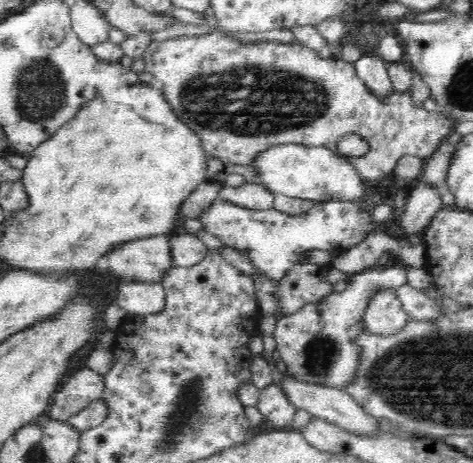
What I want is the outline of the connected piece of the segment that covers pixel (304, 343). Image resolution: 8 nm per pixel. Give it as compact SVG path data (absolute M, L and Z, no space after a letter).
M397 264L387 270L368 269L348 276L346 290L332 293L322 301L305 305L297 313L277 318L274 328L276 348L287 372L306 382L343 388L358 368L358 348L351 342L362 330L360 318L376 294L405 284L408 270Z

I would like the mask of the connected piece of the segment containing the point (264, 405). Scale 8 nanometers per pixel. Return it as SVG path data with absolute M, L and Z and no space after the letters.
M274 383L259 393L255 407L264 416L264 422L278 429L291 428L296 408L288 402L284 393Z

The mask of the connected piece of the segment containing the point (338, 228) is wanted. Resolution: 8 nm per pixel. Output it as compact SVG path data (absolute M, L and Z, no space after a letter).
M219 199L214 202L212 208L206 210L206 214L200 218L200 221L204 223L206 233L216 236L224 246L237 249L252 262L254 268L264 273L266 278L270 277L277 281L288 273L288 270L305 260L306 252L324 250L336 256L342 250L360 244L370 231L375 230L372 213L356 202L320 202L315 203L306 212L288 215L288 213L279 212L274 207L268 210L248 210Z

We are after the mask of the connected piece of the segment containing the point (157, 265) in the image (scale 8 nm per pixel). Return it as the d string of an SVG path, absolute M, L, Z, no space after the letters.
M166 236L144 238L138 241L121 245L106 256L108 260L108 273L118 276L121 282L143 282L144 284L161 283L166 273L173 267L171 247Z

